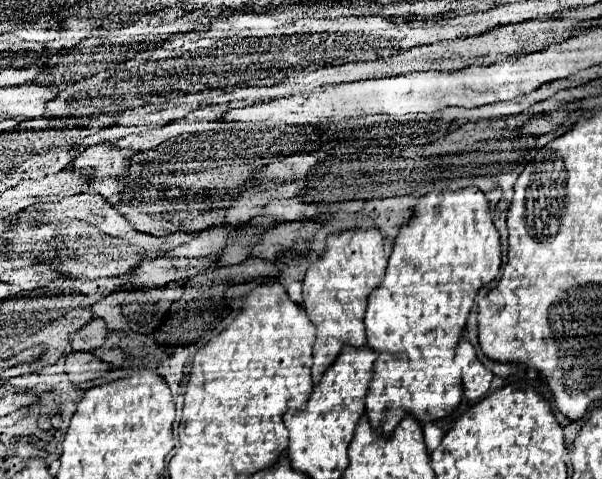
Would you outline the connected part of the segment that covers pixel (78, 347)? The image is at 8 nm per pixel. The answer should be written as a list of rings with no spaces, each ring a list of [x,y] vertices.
[[[97,317],[71,337],[71,347],[73,347],[73,351],[95,351],[105,345],[107,333],[109,331],[107,331],[105,321]]]

